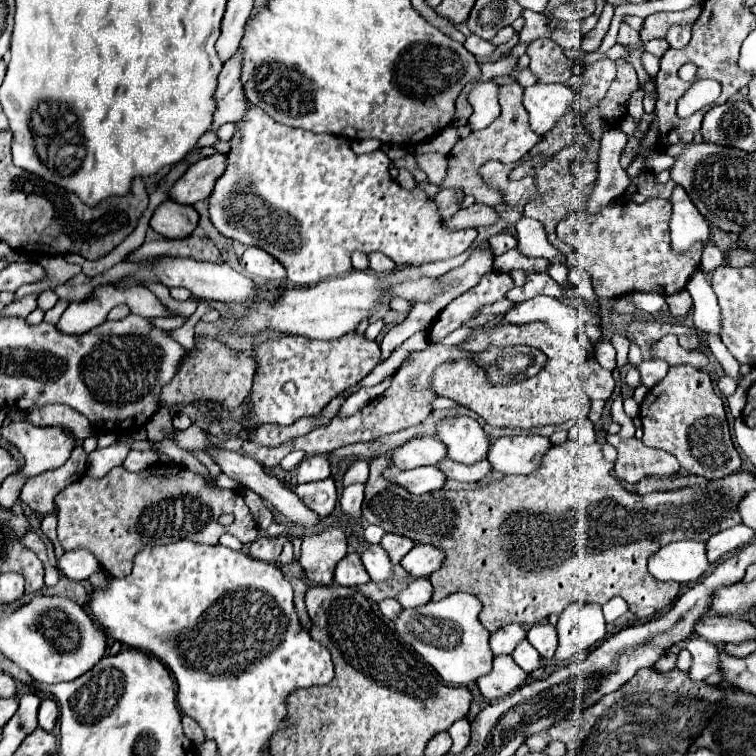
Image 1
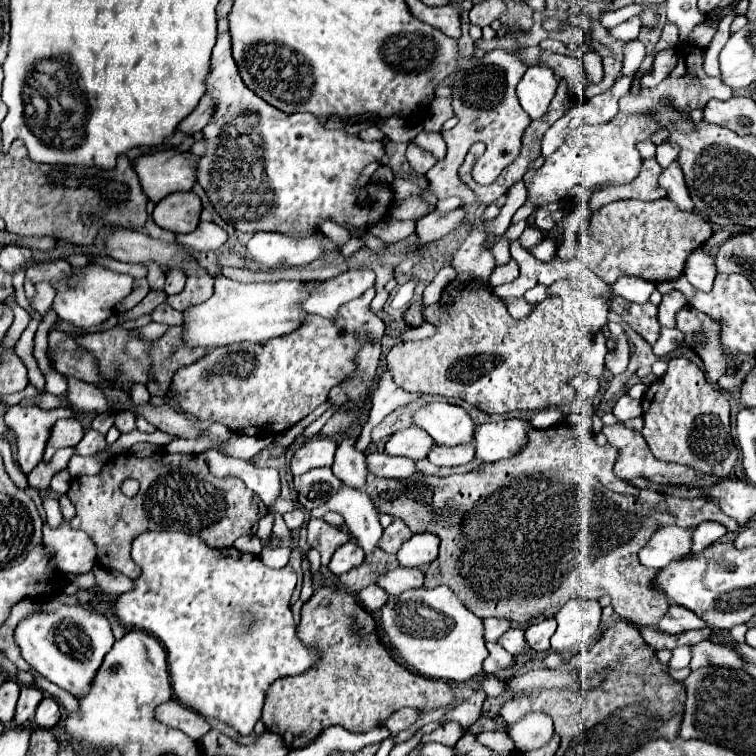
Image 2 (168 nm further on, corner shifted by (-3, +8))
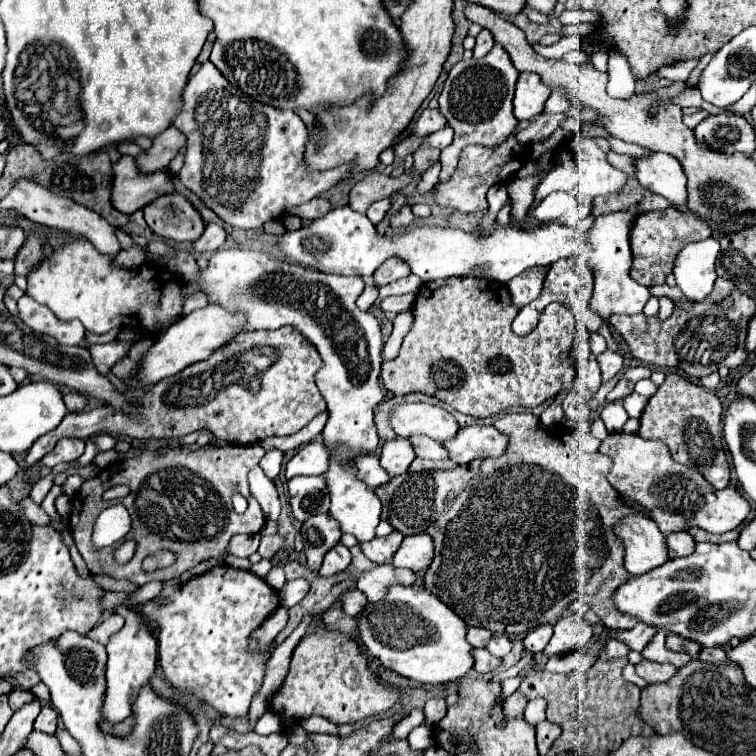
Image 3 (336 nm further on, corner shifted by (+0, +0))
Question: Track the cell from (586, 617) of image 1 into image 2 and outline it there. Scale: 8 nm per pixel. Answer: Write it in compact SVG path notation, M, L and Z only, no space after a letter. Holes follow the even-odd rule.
M571 598L555 616L557 630L551 636L551 650L563 652L575 644L585 644L599 628L601 606L597 600Z

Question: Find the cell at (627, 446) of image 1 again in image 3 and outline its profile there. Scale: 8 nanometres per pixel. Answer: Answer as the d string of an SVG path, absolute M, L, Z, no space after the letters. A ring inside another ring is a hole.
M616 432L602 440L600 452L614 460L608 482L620 492L622 498L632 504L640 504L644 512L650 512L650 518L664 534L680 532L690 526L700 526L706 532L722 534L738 528L750 514L748 500L736 488L712 488L698 470L674 462L668 446L660 440L644 440L638 434Z

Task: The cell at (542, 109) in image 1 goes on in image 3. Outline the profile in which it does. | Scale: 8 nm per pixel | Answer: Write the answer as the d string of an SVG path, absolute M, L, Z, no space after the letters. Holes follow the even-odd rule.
M522 72L516 82L516 94L514 94L514 116L516 120L532 120L534 116L542 114L544 102L550 96L550 88L542 84L540 76L534 76L532 72Z

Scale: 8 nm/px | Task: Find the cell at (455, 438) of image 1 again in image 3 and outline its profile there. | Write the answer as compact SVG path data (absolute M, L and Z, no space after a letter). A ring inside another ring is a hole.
M402 404L392 412L390 426L402 438L428 436L436 442L454 438L460 430L458 422L450 412L432 404Z

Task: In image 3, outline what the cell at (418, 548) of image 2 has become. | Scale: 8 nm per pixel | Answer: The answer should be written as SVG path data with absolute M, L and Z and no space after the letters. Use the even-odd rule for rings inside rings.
M414 534L404 538L400 550L394 554L392 564L396 568L408 568L408 570L426 570L434 556L434 542L428 534Z

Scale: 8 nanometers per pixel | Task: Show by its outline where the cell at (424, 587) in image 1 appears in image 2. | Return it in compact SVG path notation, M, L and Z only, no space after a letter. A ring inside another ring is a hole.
M395 568L377 578L377 584L389 594L399 596L405 588L421 588L423 586L423 572L419 568Z

